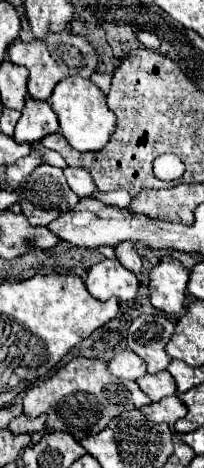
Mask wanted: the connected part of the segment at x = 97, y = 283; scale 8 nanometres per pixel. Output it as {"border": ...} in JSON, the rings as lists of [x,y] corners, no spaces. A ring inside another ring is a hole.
{"border":[[[114,250],[102,262],[94,264],[88,270],[86,278],[88,292],[98,300],[108,300],[112,296],[122,302],[132,300],[138,292],[138,286],[140,286],[138,278],[118,262]]]}

